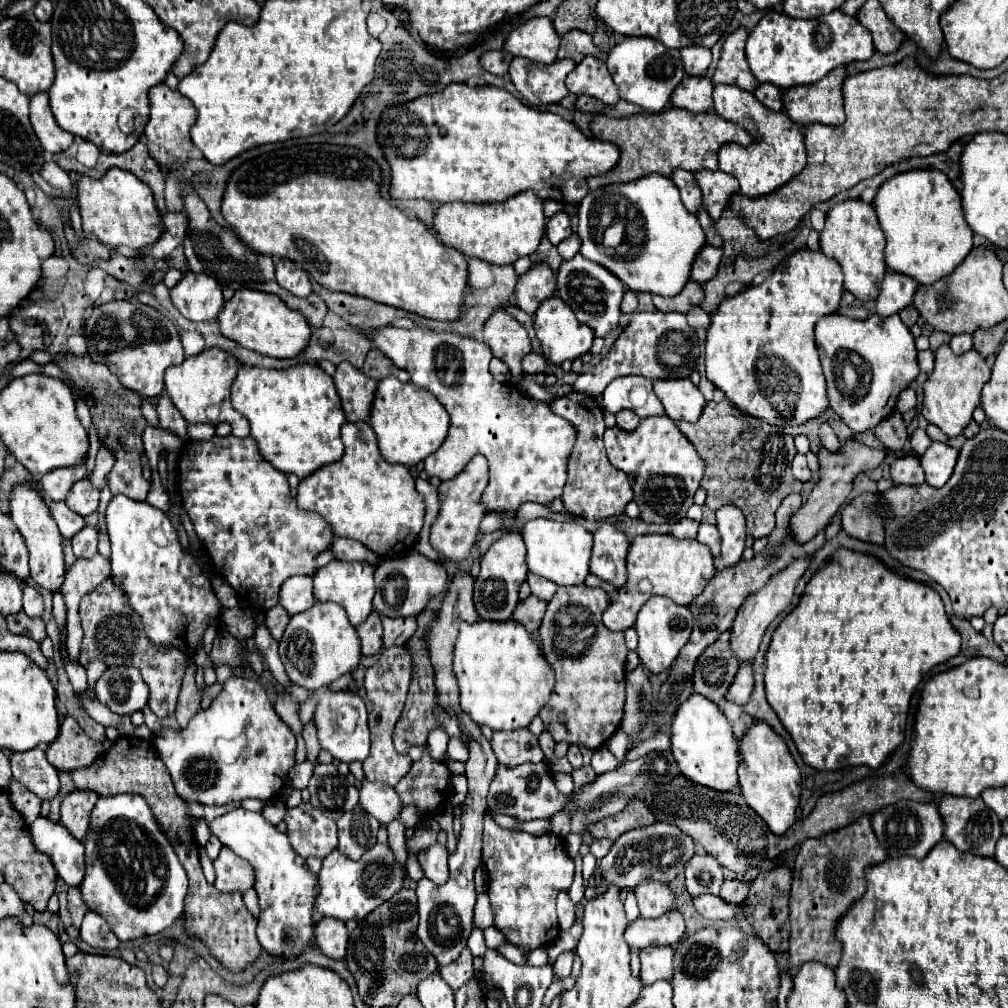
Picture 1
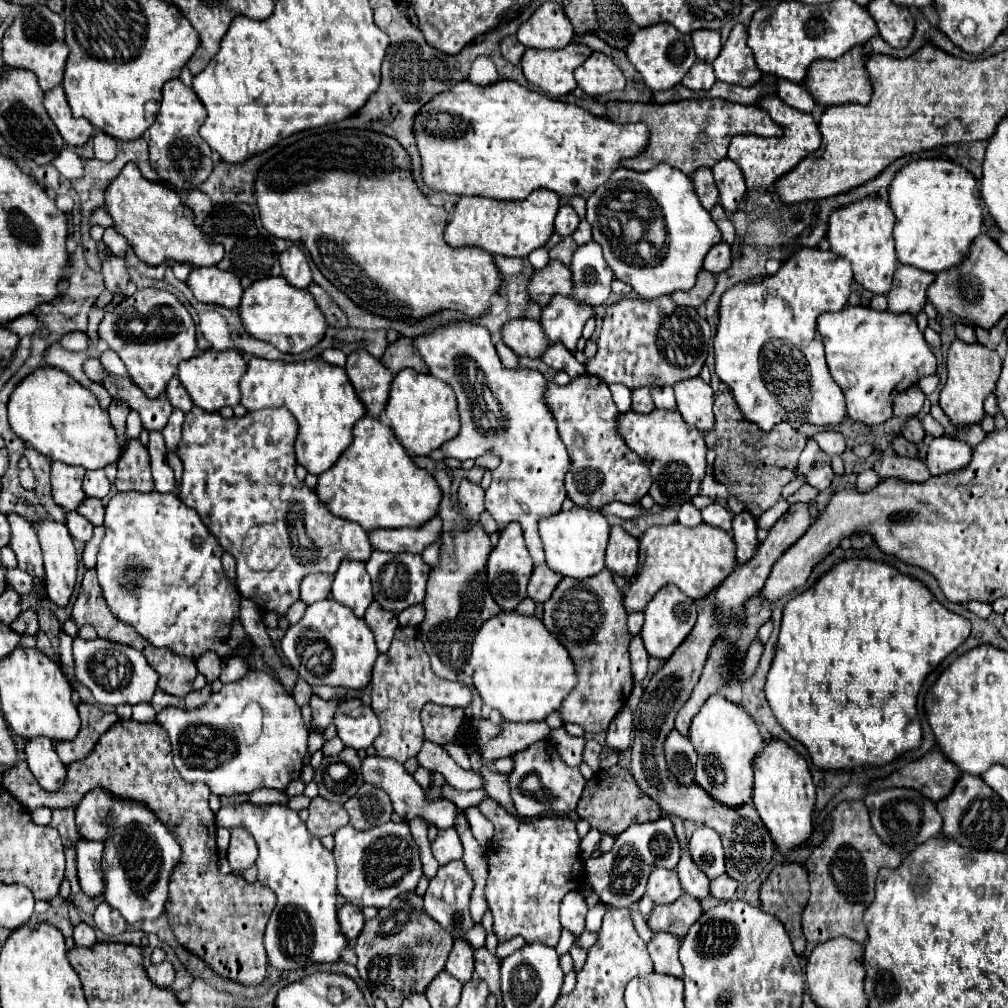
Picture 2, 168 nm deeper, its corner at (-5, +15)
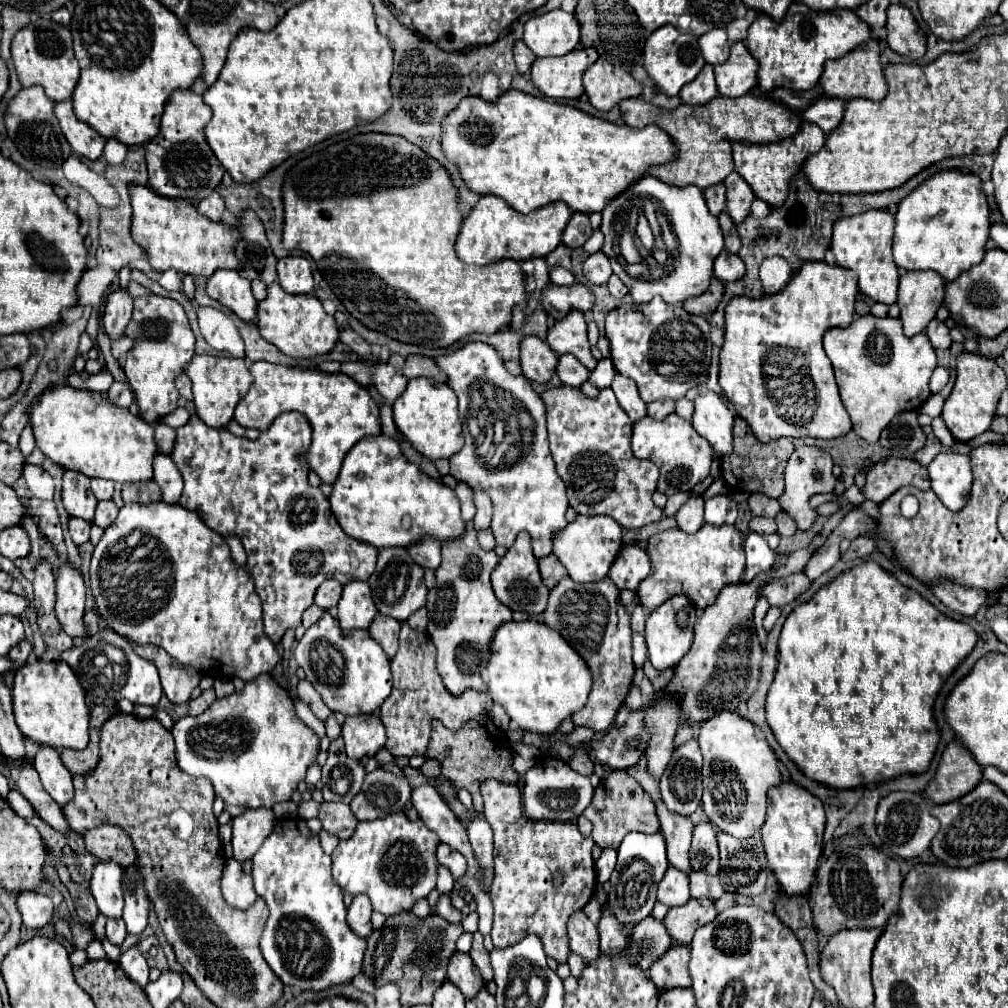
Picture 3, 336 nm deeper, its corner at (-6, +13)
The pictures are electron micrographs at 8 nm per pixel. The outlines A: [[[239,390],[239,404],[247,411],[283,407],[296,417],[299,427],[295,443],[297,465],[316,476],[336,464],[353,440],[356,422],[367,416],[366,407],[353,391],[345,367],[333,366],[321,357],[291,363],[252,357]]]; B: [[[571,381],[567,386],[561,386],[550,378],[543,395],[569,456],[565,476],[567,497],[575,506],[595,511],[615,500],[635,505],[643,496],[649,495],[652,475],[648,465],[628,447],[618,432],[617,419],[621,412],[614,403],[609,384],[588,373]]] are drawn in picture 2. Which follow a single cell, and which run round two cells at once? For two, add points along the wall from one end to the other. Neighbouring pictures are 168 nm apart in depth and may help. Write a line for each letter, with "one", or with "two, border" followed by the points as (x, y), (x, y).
A: one
B: one

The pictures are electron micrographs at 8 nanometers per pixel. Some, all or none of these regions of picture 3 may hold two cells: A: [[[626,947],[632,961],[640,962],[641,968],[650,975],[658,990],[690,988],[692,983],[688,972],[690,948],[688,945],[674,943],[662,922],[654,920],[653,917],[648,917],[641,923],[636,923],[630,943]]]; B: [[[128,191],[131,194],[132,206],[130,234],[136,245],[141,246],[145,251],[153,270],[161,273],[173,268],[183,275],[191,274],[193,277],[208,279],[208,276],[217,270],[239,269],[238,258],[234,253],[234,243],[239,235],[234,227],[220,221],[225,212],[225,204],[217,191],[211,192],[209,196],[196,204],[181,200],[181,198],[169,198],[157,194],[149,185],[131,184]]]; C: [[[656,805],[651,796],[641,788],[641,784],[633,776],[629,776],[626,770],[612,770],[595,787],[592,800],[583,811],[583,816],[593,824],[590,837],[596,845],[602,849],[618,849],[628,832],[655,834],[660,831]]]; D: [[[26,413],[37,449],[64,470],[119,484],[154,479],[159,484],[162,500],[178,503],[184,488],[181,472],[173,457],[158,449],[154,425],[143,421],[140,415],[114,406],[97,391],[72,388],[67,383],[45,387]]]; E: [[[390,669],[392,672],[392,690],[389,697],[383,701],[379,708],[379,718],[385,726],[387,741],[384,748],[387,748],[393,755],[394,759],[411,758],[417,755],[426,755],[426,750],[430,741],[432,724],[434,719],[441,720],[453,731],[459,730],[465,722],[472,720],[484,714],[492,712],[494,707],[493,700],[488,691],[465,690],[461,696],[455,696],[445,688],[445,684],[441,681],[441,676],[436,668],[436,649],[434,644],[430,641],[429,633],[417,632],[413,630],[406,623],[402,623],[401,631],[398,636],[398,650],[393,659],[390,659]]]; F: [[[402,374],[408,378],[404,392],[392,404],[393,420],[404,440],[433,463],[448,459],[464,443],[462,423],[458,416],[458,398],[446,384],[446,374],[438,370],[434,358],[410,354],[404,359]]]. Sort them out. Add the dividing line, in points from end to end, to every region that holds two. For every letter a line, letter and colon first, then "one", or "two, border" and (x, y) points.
A: two, border (673, 942), (649, 965), (650, 974)
B: two, border (195, 204), (201, 213), (213, 221), (219, 221)
C: one
D: two, border (158, 449), (153, 455), (152, 460), (153, 478)
E: one
F: two, border (408, 379), (426, 376), (434, 381), (445, 383)

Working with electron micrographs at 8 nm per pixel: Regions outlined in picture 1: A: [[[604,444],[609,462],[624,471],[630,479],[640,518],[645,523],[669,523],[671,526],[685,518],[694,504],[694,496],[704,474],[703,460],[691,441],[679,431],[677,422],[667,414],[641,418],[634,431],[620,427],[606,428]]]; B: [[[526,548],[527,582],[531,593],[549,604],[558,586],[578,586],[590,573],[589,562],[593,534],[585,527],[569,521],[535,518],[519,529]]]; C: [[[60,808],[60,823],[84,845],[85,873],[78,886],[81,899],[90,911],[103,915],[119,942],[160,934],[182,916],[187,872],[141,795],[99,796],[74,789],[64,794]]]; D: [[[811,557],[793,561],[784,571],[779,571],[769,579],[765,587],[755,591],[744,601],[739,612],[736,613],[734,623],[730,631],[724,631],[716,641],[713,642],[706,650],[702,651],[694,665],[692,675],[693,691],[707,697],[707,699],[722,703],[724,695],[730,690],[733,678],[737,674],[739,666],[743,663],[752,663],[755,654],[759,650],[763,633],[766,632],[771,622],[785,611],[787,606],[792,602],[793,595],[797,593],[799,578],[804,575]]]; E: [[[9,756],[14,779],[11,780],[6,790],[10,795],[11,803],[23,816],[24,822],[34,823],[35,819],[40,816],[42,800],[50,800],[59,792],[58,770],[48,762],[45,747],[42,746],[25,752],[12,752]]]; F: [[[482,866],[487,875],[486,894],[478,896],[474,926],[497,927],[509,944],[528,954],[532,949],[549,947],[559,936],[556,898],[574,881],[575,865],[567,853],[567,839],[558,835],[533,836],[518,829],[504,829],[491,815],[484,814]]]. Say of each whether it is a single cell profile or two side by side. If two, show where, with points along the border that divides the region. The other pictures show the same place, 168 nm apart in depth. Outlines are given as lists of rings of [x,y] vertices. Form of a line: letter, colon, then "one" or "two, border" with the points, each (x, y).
A: one
B: two, border (528, 572), (543, 576), (557, 586)
C: two, border (100, 796), (91, 807), (87, 822), (88, 827), (82, 840)
D: two, border (730, 631), (728, 647), (740, 665)
E: two, border (14, 779), (18, 780), (41, 800)
F: two, border (486, 894), (494, 917), (494, 925)

